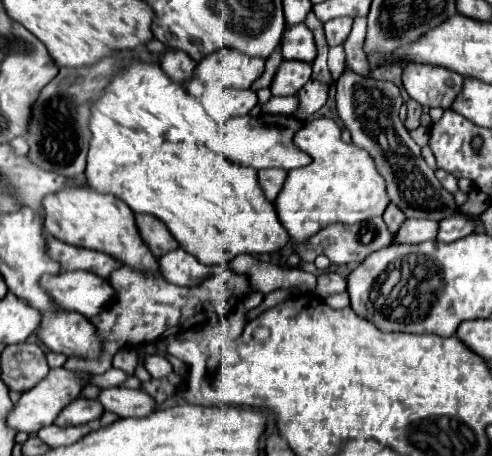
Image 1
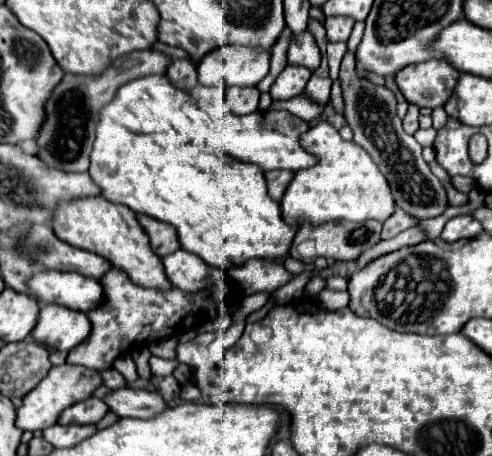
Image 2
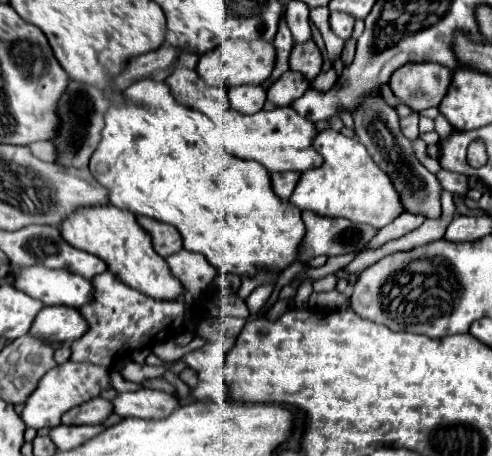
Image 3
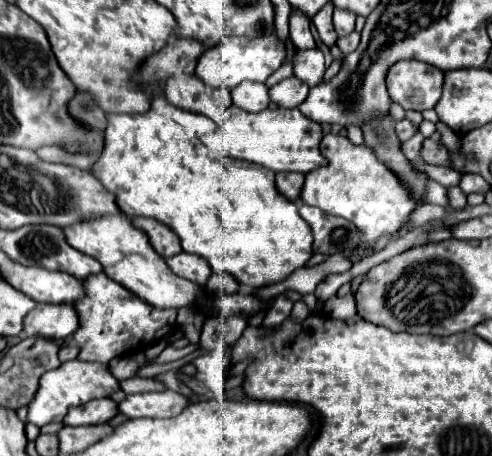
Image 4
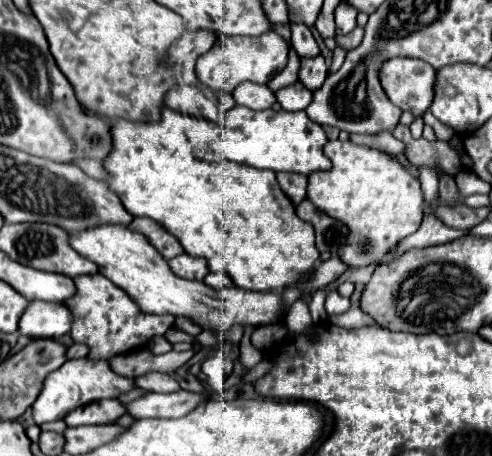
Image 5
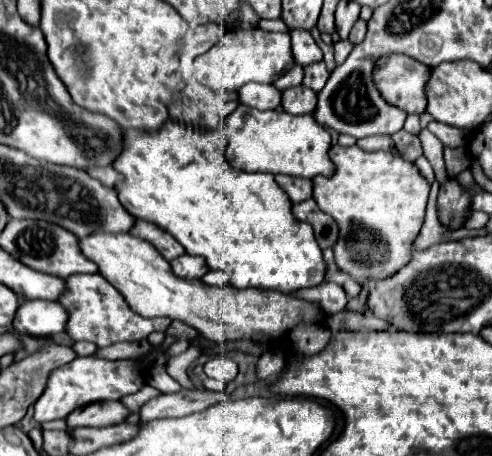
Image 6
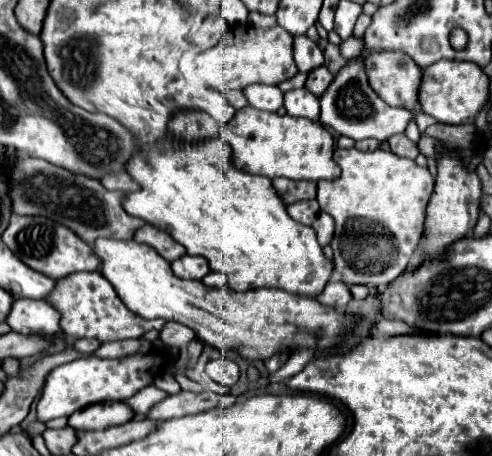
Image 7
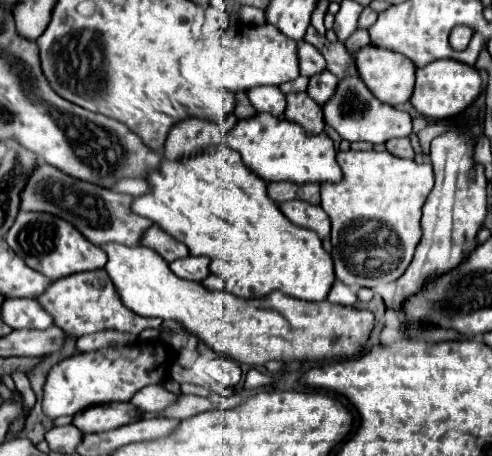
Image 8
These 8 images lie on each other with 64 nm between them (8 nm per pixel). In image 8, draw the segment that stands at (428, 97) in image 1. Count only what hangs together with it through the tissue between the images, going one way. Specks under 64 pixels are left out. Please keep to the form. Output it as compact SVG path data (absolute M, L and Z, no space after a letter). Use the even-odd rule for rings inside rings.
M368 44L356 54L356 68L370 92L384 104L398 106L412 98L416 66L406 56Z

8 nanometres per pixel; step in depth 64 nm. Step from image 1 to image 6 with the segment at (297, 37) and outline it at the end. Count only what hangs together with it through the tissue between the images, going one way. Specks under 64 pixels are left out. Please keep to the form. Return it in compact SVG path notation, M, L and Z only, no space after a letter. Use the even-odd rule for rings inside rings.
M320 60L316 64L308 64L308 68L304 68L304 80L302 84L306 88L312 88L314 92L320 92L324 88L328 80L328 70L326 70L326 64Z

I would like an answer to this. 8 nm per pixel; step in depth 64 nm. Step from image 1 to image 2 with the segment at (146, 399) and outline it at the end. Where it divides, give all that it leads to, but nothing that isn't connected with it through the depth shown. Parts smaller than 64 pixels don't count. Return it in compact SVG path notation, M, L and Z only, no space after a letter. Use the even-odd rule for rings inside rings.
M118 388L104 396L106 406L120 418L152 418L166 410L166 402L158 392Z

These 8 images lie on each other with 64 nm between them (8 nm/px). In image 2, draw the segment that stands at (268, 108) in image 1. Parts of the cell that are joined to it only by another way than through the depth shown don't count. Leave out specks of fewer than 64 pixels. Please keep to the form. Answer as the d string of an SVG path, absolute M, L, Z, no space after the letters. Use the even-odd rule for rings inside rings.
M304 94L294 96L292 100L286 100L286 102L274 100L270 108L272 108L272 110L286 110L286 112L292 112L294 116L300 116L300 118L306 120L306 122L314 120L314 118L320 116L320 112L322 112L322 106L314 104L314 102L312 102L310 98L306 98Z

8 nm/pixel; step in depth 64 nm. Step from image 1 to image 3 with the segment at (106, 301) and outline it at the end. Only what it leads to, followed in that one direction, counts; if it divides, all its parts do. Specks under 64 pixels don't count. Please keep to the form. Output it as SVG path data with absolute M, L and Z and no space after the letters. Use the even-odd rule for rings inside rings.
M44 266L18 268L14 286L42 304L62 304L70 308L82 308L96 292L92 282L74 272L48 270Z

